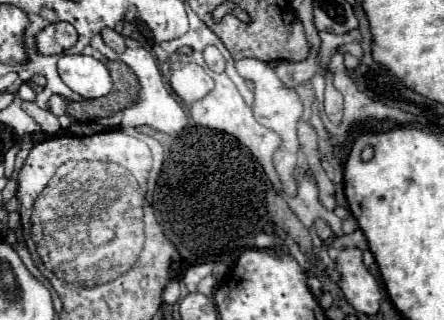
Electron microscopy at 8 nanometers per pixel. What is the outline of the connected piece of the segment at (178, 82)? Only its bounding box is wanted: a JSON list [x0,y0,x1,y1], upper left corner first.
[169,63,213,105]

